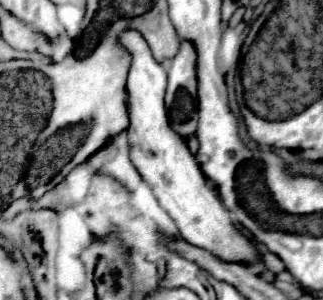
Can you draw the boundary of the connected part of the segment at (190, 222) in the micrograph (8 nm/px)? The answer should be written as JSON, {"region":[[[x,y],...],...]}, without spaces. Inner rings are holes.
{"region":[[[123,31],[121,43],[131,51],[133,65],[127,79],[129,91],[129,119],[131,125],[127,129],[131,141],[131,161],[141,173],[141,177],[149,183],[153,195],[161,203],[161,207],[175,221],[179,235],[225,263],[241,263],[245,267],[257,267],[261,263],[261,253],[255,243],[243,235],[229,211],[225,211],[219,195],[207,185],[205,175],[199,169],[199,163],[187,149],[183,137],[173,131],[167,119],[167,109],[163,103],[167,73],[165,67],[159,65],[147,47],[147,43],[137,35],[137,31]]]}

